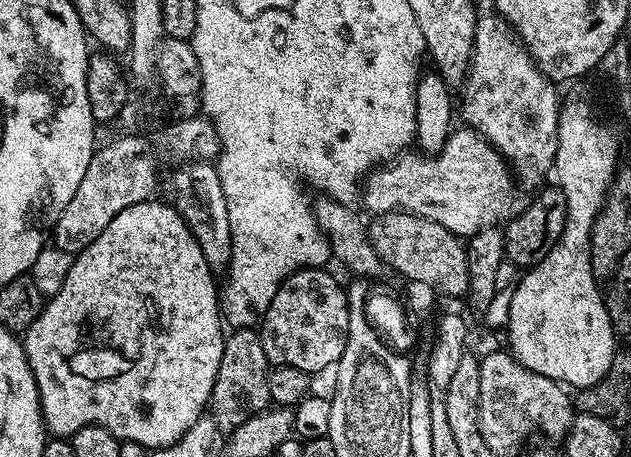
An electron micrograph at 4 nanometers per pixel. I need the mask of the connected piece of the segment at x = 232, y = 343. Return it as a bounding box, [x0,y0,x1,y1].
[210,328,270,431]

